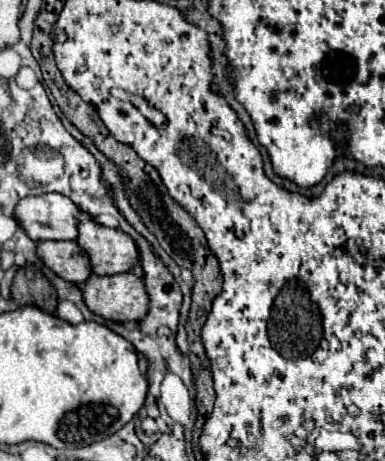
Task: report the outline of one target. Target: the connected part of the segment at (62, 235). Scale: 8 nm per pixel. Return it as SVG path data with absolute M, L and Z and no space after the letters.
M64 194L22 198L16 220L32 240L78 240L80 208Z

